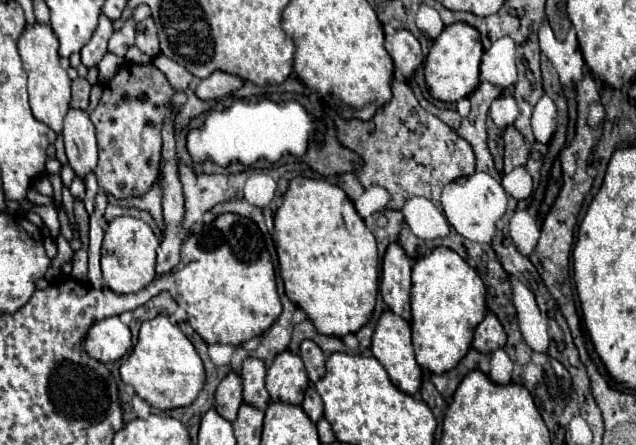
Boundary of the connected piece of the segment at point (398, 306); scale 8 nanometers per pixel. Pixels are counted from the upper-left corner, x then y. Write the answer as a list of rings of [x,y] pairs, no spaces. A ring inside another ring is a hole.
[[[389,244],[383,256],[383,278],[381,278],[381,296],[387,306],[401,318],[411,318],[410,292],[412,260],[407,258],[405,250],[399,244]]]

